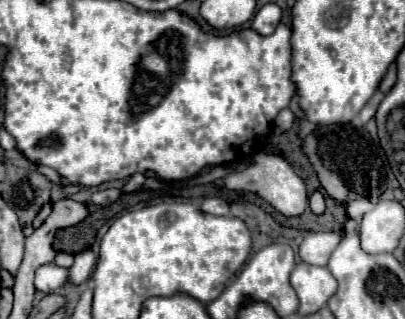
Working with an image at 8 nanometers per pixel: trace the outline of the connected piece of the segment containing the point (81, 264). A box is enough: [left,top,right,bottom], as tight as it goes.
[68,250,96,284]

